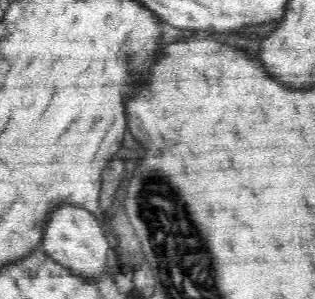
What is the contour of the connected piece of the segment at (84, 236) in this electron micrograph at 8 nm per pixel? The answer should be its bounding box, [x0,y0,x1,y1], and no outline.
[41,203,109,279]

